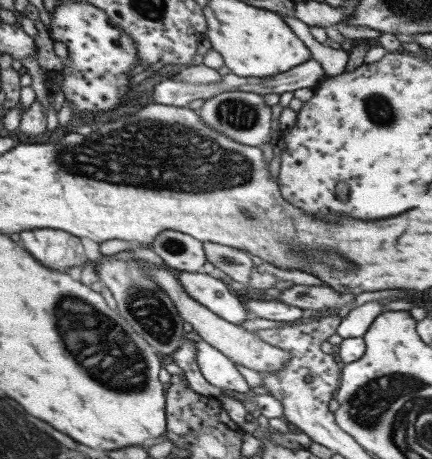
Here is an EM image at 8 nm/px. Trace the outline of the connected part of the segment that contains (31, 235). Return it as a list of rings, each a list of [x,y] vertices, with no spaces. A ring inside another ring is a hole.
[[[54,229],[24,230],[20,244],[52,270],[66,271],[72,266],[87,265],[88,259],[81,238]]]

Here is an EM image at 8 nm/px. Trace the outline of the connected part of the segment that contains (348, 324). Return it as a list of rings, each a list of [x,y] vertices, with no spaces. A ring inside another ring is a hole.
[[[379,301],[366,302],[356,307],[342,319],[338,325],[338,336],[345,338],[360,338],[366,334],[371,322],[382,312]]]

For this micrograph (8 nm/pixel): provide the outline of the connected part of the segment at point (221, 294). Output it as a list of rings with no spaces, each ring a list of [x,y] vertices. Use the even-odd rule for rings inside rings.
[[[179,271],[176,275],[182,288],[198,304],[205,306],[220,318],[237,325],[247,319],[245,306],[222,279],[216,279],[202,271]]]

